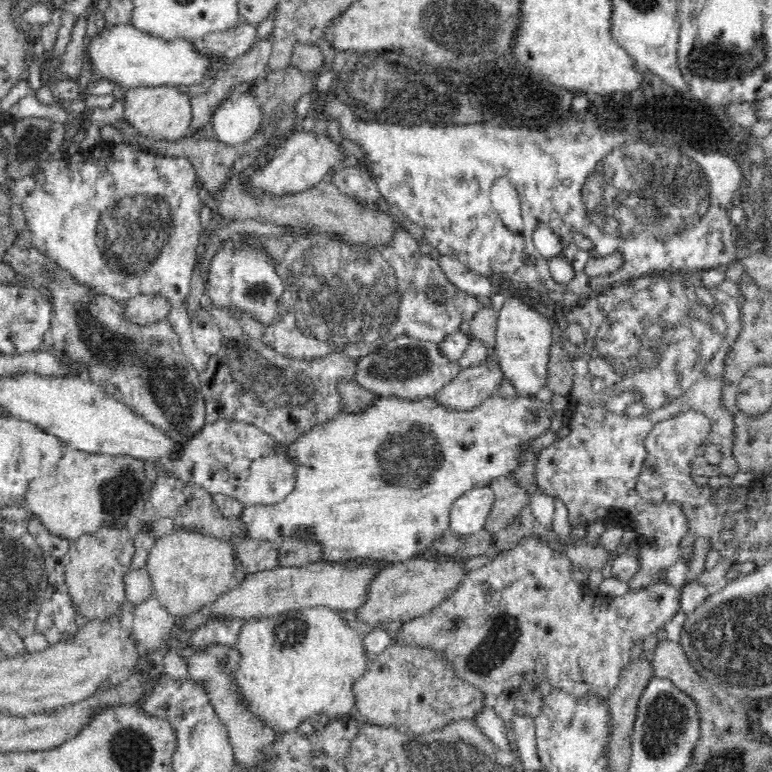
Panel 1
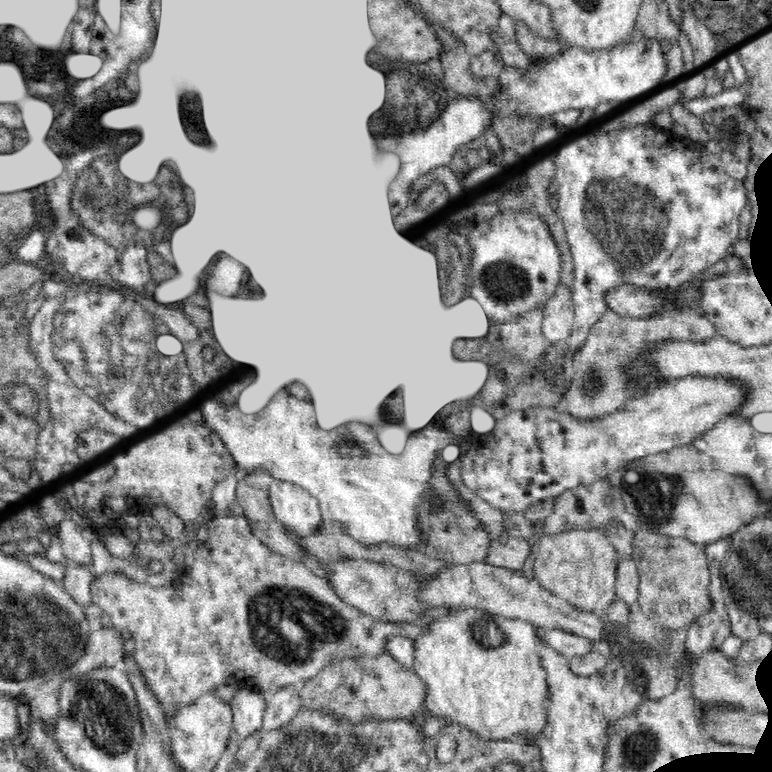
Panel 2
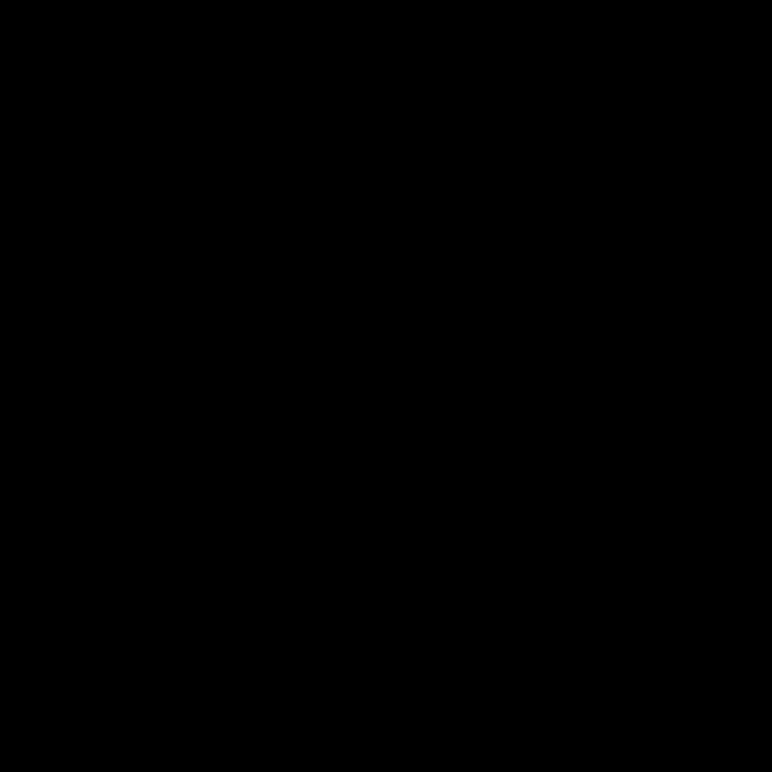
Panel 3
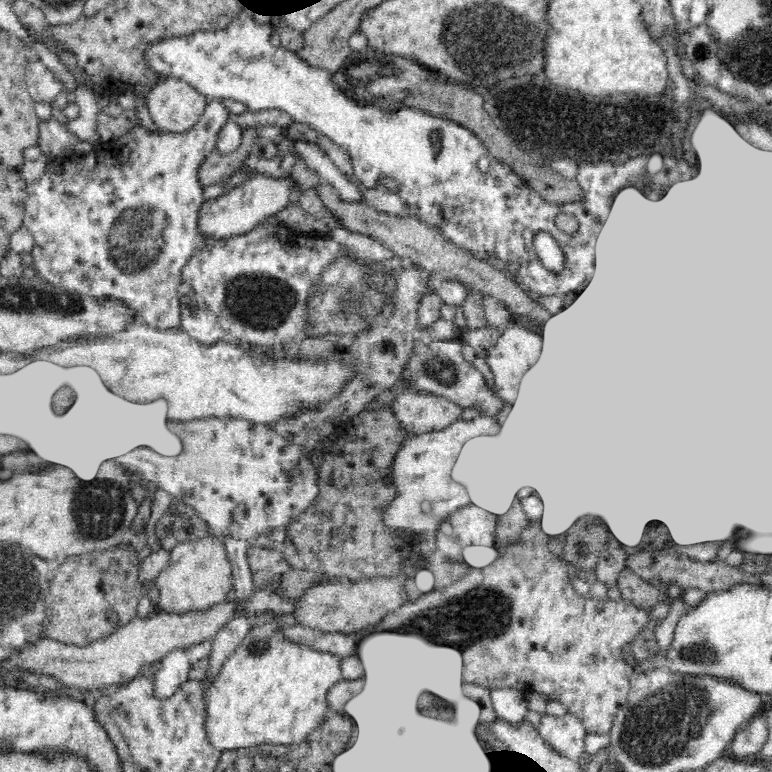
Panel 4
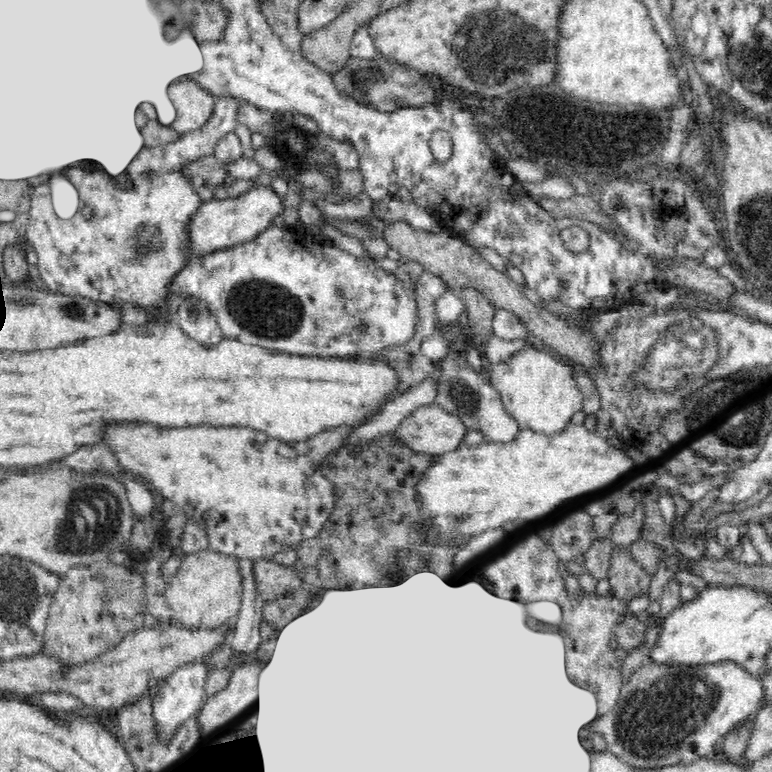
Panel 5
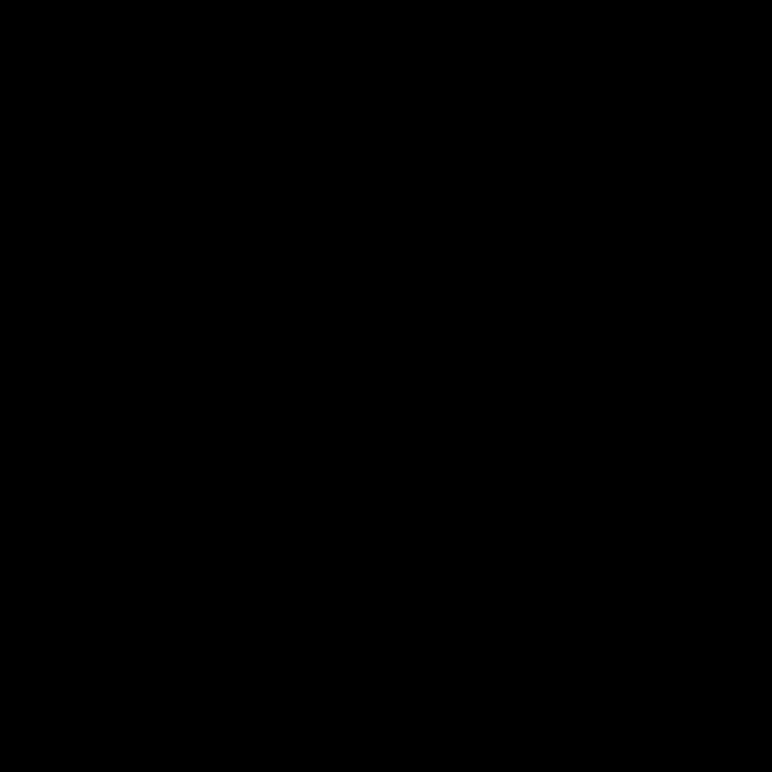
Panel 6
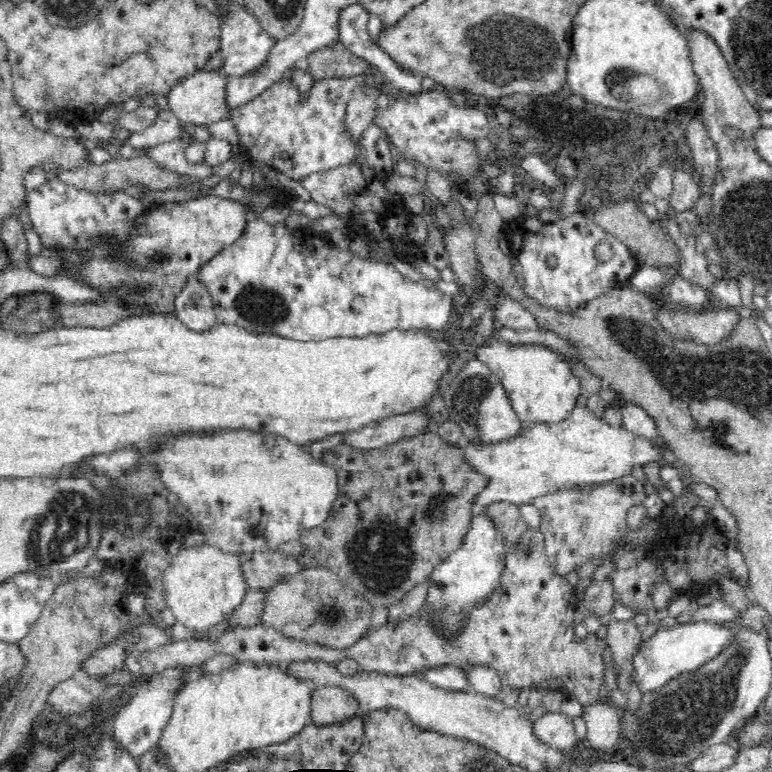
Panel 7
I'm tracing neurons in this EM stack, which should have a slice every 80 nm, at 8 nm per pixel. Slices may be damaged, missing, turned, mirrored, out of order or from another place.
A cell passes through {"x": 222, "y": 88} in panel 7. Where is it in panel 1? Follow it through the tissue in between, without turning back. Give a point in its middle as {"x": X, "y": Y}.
{"x": 163, "y": 113}

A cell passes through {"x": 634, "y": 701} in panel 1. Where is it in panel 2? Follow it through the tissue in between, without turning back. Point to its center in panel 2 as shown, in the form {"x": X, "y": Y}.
{"x": 156, "y": 771}

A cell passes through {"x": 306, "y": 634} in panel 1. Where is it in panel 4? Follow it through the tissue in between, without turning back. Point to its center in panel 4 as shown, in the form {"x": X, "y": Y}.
{"x": 272, "y": 692}

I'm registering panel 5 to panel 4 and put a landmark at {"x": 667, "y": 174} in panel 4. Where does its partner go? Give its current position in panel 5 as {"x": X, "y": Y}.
{"x": 674, "y": 186}

